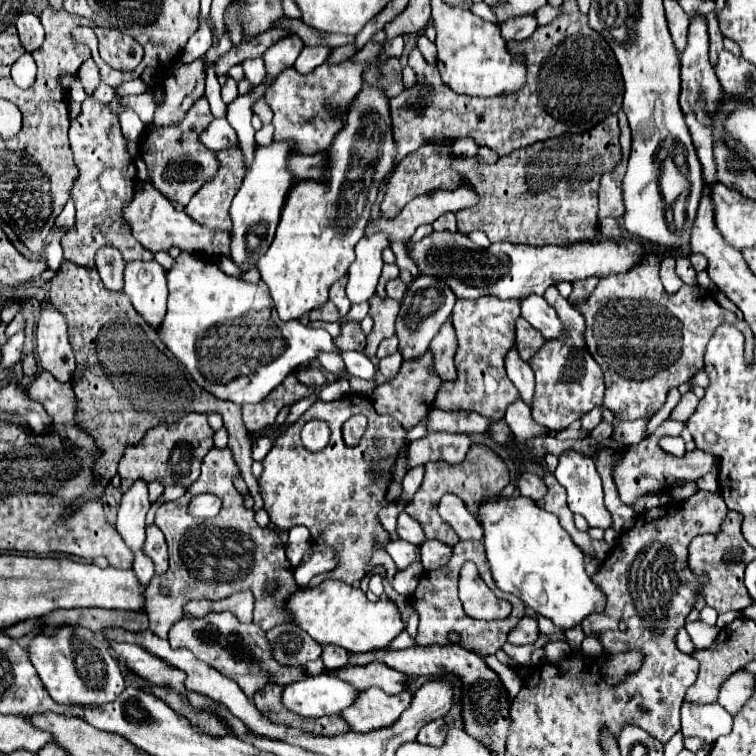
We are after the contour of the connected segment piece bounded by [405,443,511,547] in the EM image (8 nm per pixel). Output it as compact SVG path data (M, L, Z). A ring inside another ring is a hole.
M471 445L467 457L457 463L445 463L445 461L431 461L425 465L425 479L423 485L419 487L419 491L415 493L415 497L411 499L411 503L405 507L405 511L417 519L423 525L423 531L427 535L427 539L439 539L447 545L455 545L459 539L453 539L453 531L443 523L443 519L437 515L437 503L445 493L455 493L457 497L461 497L465 501L465 505L473 511L477 511L477 503L485 497L485 495L499 495L505 485L509 483L509 469L505 465L505 461L487 445Z

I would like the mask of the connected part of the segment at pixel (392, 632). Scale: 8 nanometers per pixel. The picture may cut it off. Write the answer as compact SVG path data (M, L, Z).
M327 579L313 589L299 587L283 603L283 611L319 645L337 645L345 647L351 653L383 649L405 629L401 615L391 601L369 601L361 589L337 579Z

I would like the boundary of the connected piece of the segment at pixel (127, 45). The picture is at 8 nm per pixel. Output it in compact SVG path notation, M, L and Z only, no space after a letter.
M88 21L86 25L93 28L99 42L101 57L109 65L120 71L131 71L143 59L143 47L127 33L119 29L101 28Z

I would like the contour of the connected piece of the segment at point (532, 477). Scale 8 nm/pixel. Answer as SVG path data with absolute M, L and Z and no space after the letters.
M523 471L521 479L519 479L519 493L523 497L539 501L547 493L547 485L545 485L545 481L543 481L541 475L531 473L531 471Z

